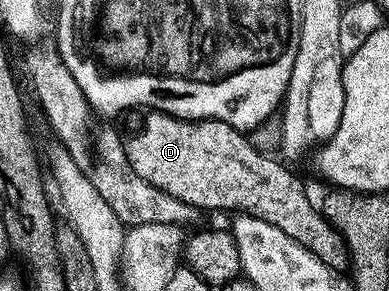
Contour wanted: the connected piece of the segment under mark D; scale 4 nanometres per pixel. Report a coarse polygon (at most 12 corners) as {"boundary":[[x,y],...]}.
{"boundary":[[150,111],[148,185],[262,218],[333,271],[346,242],[302,183],[219,119]]}

